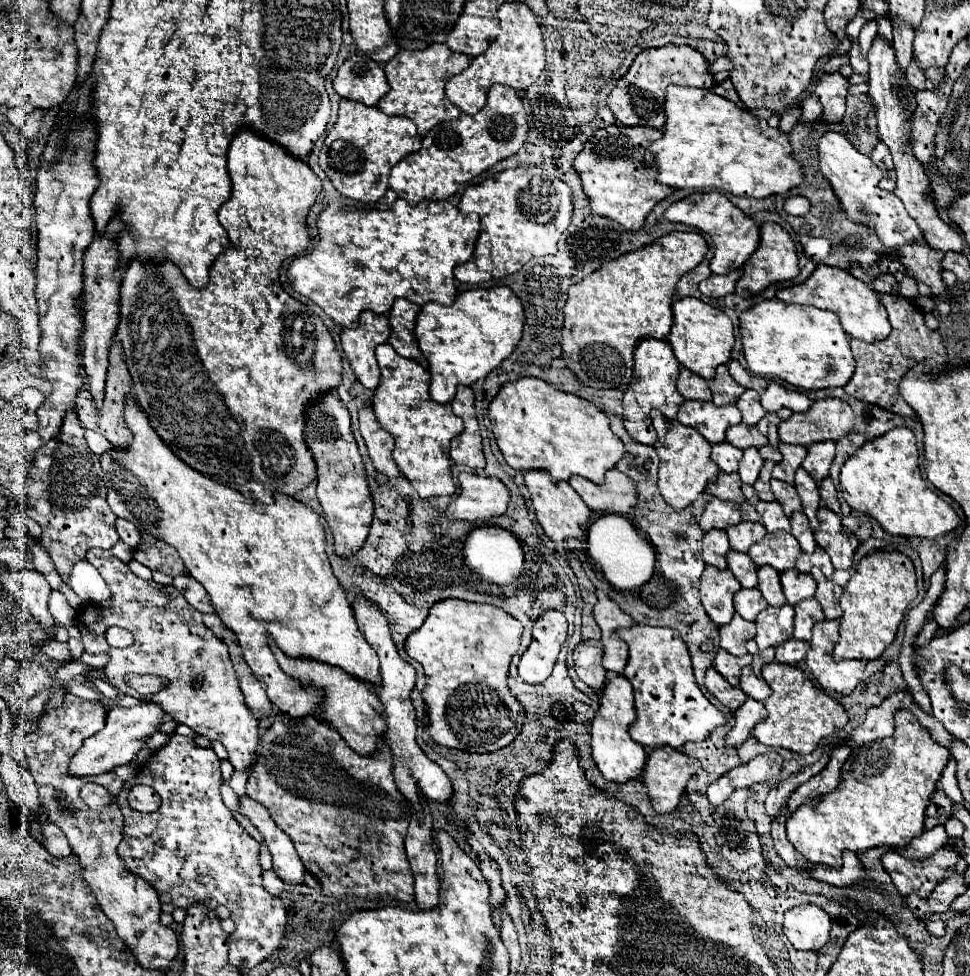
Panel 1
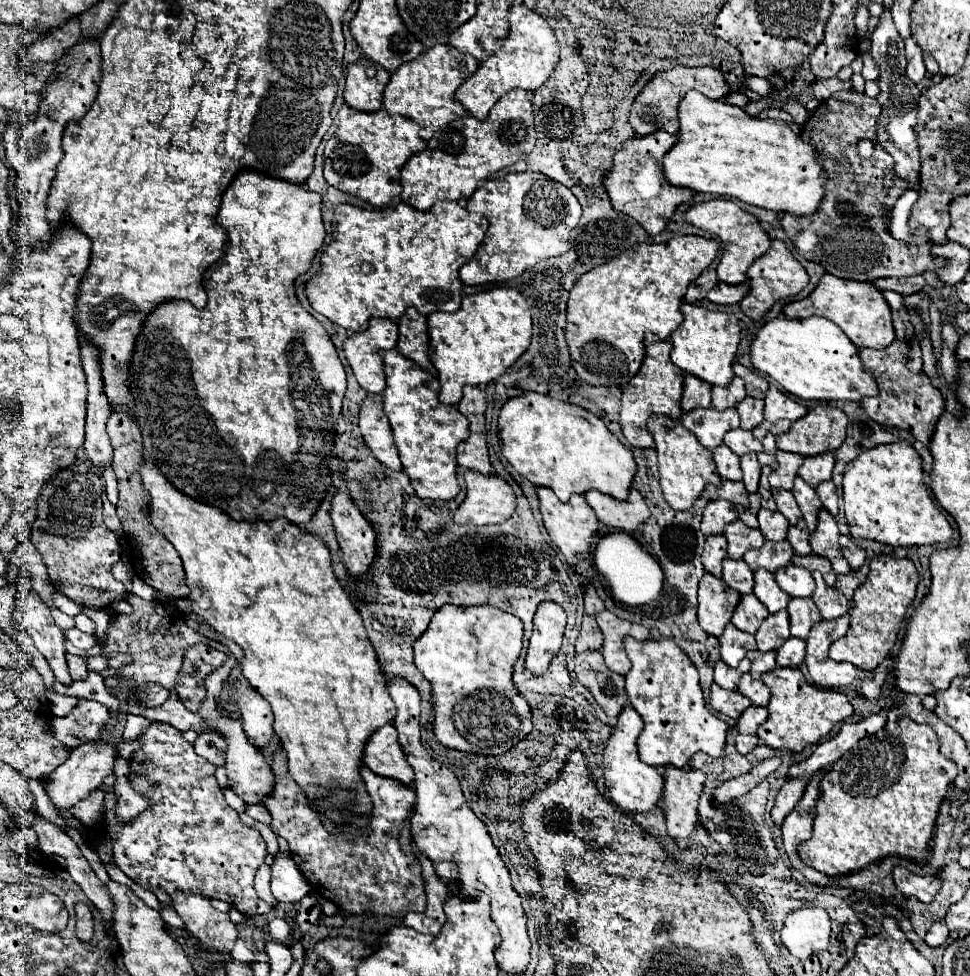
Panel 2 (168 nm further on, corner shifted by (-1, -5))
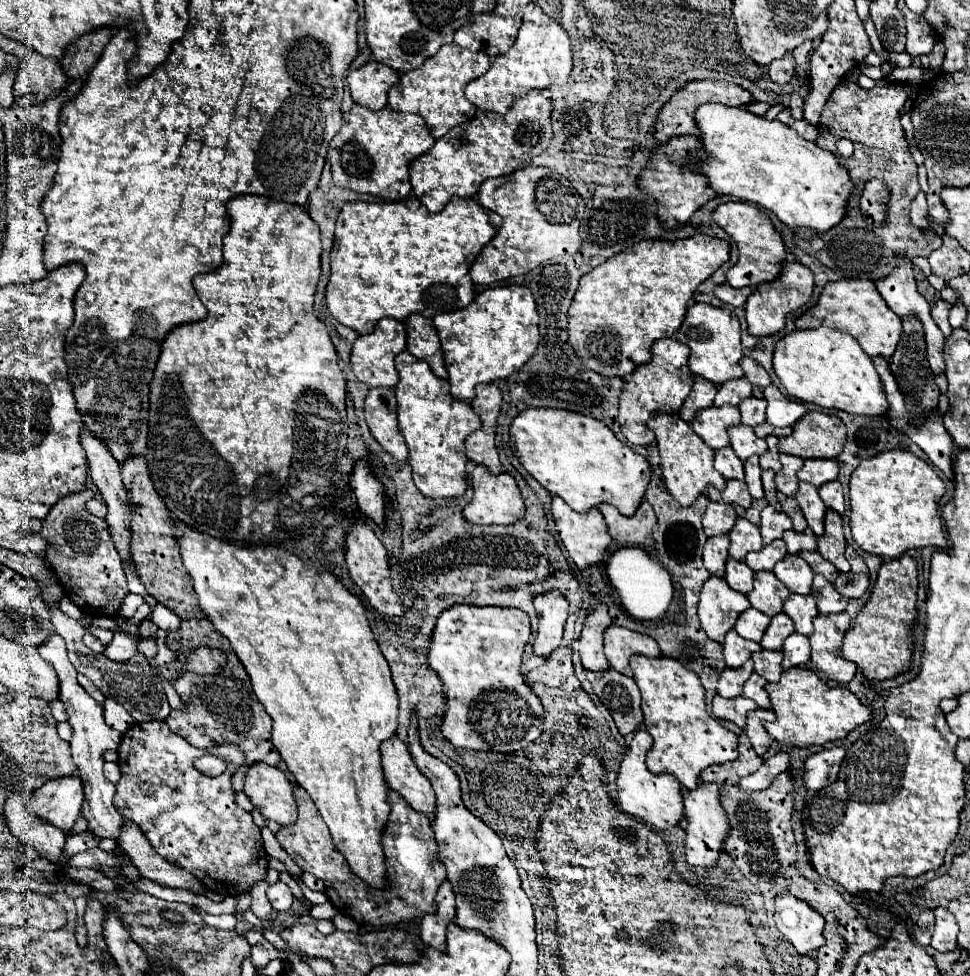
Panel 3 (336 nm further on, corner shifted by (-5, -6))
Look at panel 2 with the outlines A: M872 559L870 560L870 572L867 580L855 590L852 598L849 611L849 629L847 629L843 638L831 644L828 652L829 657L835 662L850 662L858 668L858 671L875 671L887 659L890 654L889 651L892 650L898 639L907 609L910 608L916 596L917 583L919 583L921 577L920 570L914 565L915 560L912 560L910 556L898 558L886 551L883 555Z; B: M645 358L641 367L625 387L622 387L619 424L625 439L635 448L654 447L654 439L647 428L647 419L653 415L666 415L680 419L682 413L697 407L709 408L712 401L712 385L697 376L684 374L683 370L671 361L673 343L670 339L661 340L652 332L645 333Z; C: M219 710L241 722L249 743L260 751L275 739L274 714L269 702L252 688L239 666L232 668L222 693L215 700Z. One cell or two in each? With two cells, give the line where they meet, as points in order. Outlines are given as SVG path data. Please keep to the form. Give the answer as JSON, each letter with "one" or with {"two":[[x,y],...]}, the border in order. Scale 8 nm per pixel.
{"A":"one","B":{"two":[[685,374],[683,376],[680,398],[680,410],[682,412]]},"C":"one"}

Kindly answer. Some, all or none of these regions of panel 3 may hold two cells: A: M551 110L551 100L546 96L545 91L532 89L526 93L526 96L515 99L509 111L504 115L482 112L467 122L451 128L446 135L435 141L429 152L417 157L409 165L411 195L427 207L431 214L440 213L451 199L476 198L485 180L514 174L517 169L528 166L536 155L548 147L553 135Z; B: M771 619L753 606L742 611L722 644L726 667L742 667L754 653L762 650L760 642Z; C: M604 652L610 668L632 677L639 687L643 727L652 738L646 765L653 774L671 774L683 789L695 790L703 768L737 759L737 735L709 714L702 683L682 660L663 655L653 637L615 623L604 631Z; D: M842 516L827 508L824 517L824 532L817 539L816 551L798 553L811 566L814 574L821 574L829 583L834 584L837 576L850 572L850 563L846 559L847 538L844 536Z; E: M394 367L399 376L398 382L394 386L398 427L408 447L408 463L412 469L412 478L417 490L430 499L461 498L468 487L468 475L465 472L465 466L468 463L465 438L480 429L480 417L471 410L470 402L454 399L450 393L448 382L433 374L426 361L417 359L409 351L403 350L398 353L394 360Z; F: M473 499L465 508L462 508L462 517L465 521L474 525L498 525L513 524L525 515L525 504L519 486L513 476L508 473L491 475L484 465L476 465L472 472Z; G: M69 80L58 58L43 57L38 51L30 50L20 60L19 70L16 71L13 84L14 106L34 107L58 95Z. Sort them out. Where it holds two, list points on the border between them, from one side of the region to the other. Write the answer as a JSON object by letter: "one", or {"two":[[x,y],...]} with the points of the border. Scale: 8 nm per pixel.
{"A":"one","B":{"two":[[734,627],[734,630],[744,638],[759,643]]},"C":{"two":[[662,654],[647,656],[635,653],[629,659],[633,677]]},"D":{"two":[[816,549],[829,561],[841,574]]},"E":"one","F":"one","G":"one"}

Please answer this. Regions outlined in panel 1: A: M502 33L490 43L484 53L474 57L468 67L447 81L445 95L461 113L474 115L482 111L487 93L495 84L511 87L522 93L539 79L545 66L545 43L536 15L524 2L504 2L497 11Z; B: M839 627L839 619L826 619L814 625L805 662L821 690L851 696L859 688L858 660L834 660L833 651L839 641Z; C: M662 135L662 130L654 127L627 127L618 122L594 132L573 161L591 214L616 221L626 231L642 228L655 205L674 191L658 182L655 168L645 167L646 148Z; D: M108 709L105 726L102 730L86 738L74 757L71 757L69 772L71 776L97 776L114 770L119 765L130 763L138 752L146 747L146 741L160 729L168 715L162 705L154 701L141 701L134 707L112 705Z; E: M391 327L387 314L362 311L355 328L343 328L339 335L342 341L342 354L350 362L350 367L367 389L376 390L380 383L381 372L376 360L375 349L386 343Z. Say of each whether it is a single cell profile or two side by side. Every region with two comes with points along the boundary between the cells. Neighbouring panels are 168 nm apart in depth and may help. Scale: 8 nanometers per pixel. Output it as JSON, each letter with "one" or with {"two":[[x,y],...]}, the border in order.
{"A":"one","B":"one","C":"one","D":"one","E":"one"}

